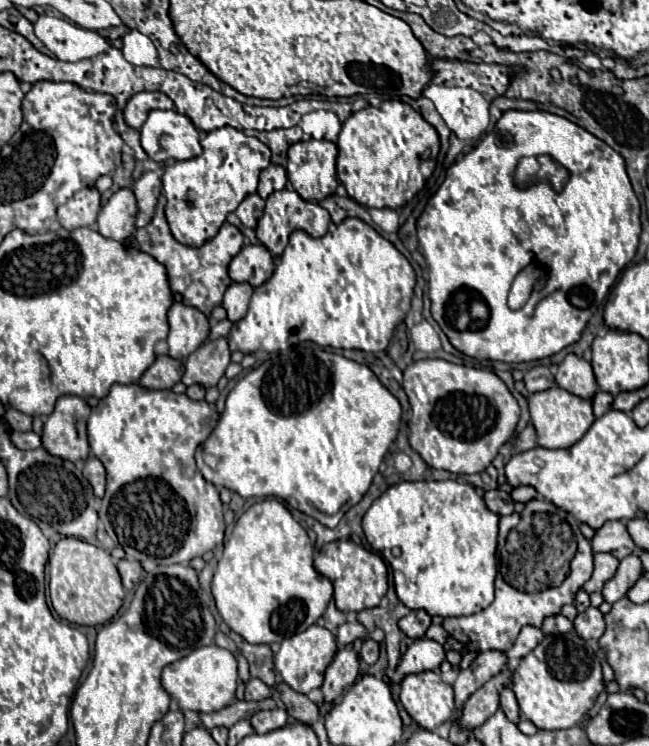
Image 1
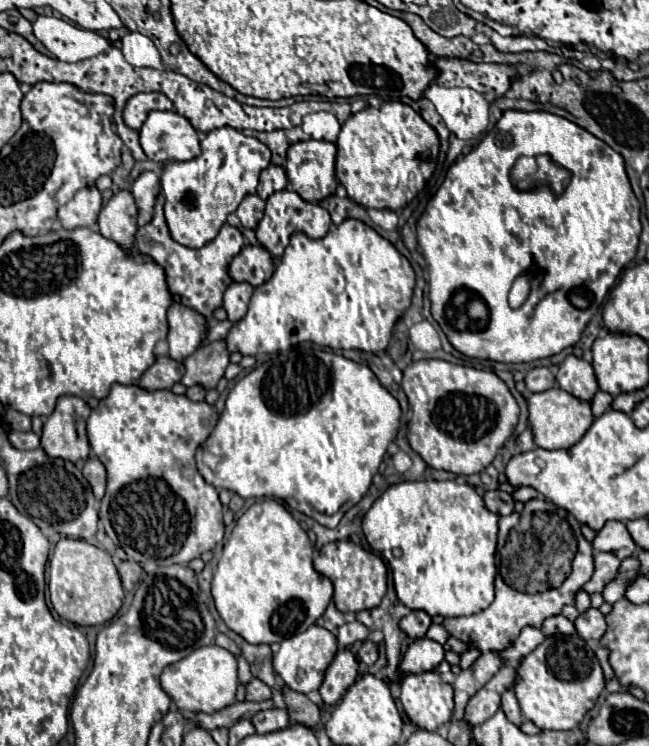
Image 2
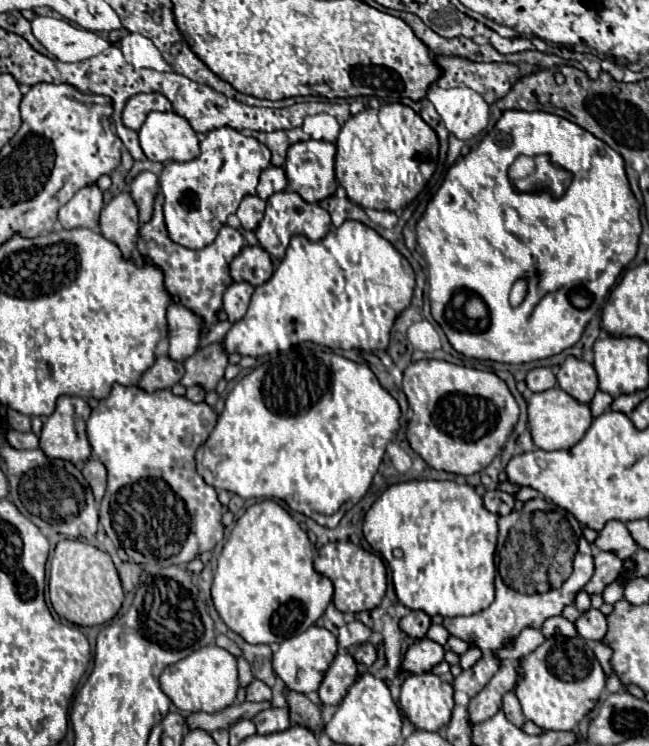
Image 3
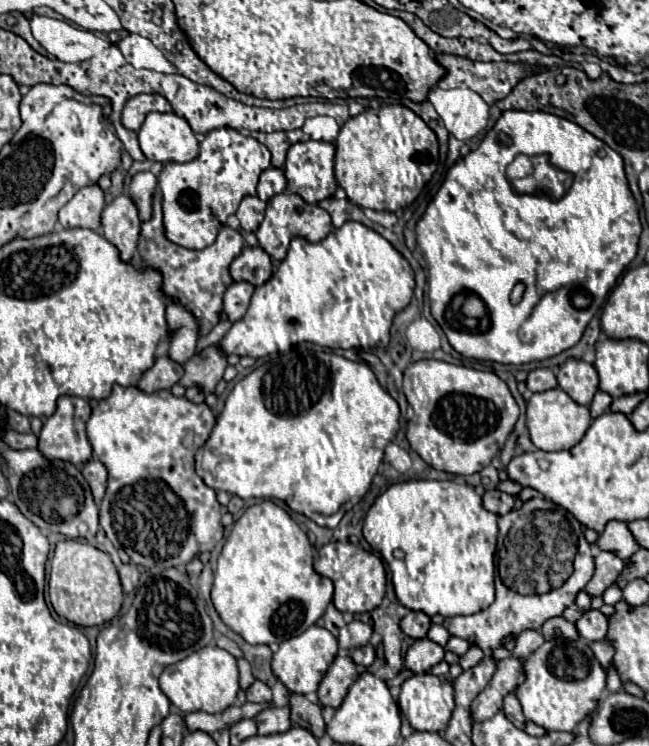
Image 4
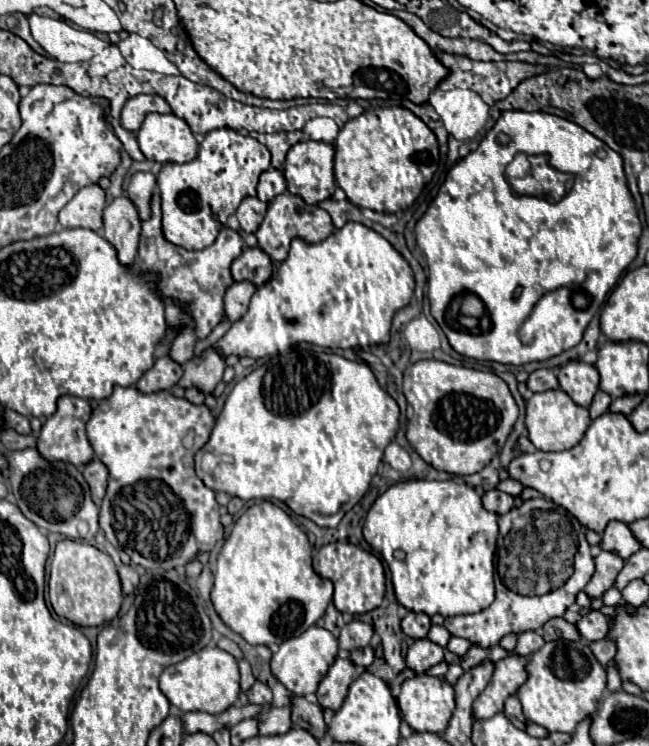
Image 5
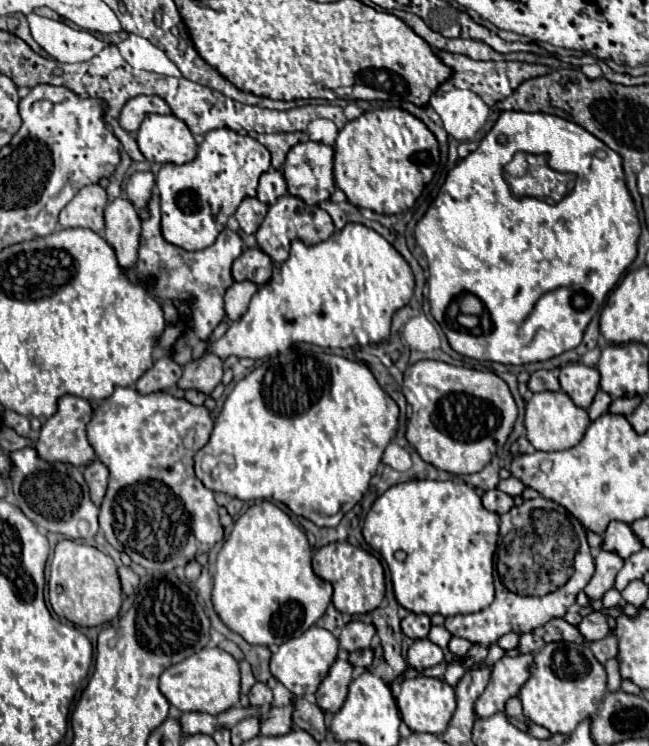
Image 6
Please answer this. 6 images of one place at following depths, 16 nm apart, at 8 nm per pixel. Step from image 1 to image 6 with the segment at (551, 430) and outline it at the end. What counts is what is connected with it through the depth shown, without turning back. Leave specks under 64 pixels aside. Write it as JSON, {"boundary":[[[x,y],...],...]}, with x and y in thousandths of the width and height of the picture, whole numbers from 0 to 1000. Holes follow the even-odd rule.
{"boundary":[[[860,523],[860,525],[823,528],[810,539],[807,568],[810,568],[810,584],[826,603],[872,603],[872,601],[888,598],[897,590],[897,584],[909,568],[909,560],[906,560],[903,547],[881,542],[878,531],[866,523]]]}

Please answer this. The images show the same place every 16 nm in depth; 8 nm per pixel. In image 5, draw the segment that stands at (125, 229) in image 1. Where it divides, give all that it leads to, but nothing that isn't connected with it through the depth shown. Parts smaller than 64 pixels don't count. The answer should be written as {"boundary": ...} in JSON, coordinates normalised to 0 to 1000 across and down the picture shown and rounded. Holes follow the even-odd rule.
{"boundary":[[[176,265],[157,287],[157,314],[182,335],[188,354],[203,354],[216,319],[213,282],[200,265]]]}

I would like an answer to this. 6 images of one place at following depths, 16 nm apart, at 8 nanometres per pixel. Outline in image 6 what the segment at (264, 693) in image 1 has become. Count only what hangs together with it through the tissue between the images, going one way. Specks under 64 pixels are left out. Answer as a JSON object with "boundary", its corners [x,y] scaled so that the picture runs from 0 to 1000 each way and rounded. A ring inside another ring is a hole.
{"boundary":[[[394,914],[394,917],[388,920],[388,925],[382,928],[382,938],[385,938],[385,944],[391,944],[391,946],[419,944],[419,925],[416,925],[410,917]]]}

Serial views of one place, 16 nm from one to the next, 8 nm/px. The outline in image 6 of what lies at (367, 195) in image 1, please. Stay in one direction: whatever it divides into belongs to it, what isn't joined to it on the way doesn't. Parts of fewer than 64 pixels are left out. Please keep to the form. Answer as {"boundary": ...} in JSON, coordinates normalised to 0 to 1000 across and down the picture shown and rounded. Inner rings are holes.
{"boundary":[[[619,145],[567,147],[533,164],[515,193],[515,241],[533,265],[582,287],[626,284],[653,255],[650,225],[675,217],[672,182]]]}

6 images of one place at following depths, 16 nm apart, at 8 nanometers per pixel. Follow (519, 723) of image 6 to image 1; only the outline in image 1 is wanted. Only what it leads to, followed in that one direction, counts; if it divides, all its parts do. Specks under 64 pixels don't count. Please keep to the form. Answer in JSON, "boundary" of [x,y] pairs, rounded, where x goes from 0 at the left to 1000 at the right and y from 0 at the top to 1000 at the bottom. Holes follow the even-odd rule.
{"boundary":[[[777,920],[777,925],[770,928],[770,946],[777,952],[777,957],[789,965],[789,968],[798,968],[801,965],[801,946],[798,946],[798,938],[789,928],[786,920]]]}

